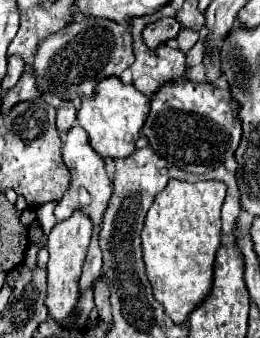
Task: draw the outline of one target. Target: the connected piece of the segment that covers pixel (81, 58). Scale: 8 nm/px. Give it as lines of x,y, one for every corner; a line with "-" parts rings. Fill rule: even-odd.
84,18
84,20
74,20
68,26
64,26
64,30
48,36
46,40
42,40
36,46
36,54
34,54
34,64
32,64
32,72
36,76
36,88
42,94
54,94
60,100
80,100
82,96
92,96
92,90
96,88
96,84
108,76
120,76
126,68
130,68
134,62
134,52
132,52
132,38
130,38
130,30
126,28
126,24
118,24
112,20
104,20
104,18

